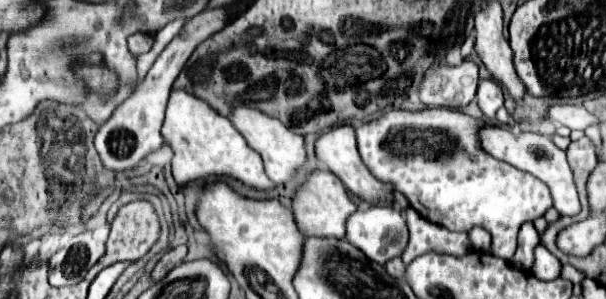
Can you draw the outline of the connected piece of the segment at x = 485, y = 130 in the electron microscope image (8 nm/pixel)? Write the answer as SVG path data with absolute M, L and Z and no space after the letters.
M483 124L477 132L479 136L479 144L483 148L485 154L493 156L495 160L507 162L517 170L529 172L535 178L539 178L541 182L545 182L551 190L551 198L553 198L553 208L561 214L561 216L575 216L579 214L579 196L575 190L575 182L571 178L571 168L567 166L567 158L565 152L561 148L557 148L551 138L541 136L541 134L533 134L533 132L521 132L521 134L513 134L511 130L505 130L505 126L493 126L493 124Z

